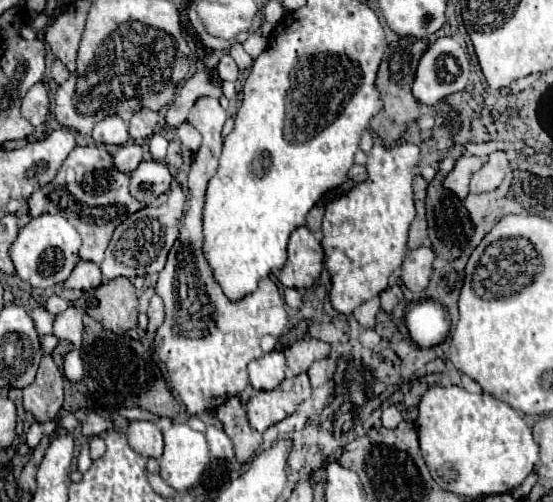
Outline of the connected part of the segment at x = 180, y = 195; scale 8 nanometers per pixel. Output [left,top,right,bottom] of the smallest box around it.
[100,183,186,281]

